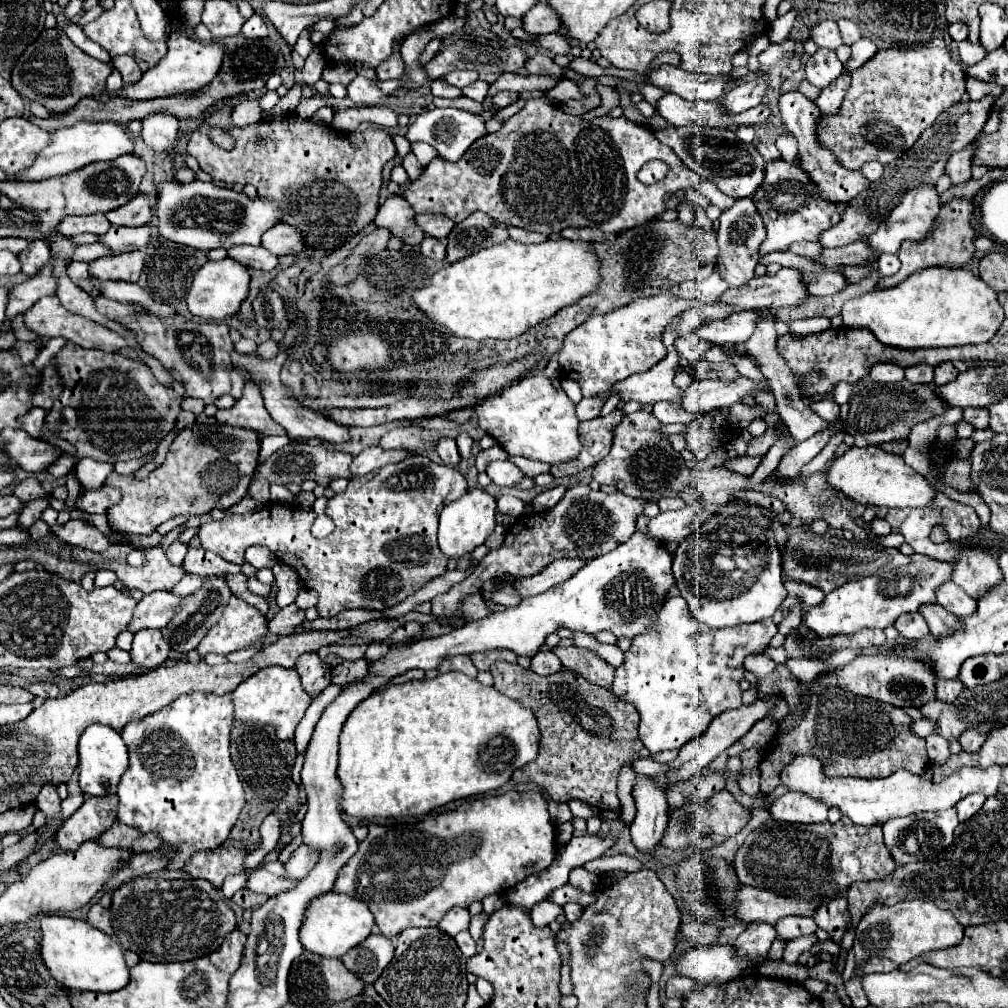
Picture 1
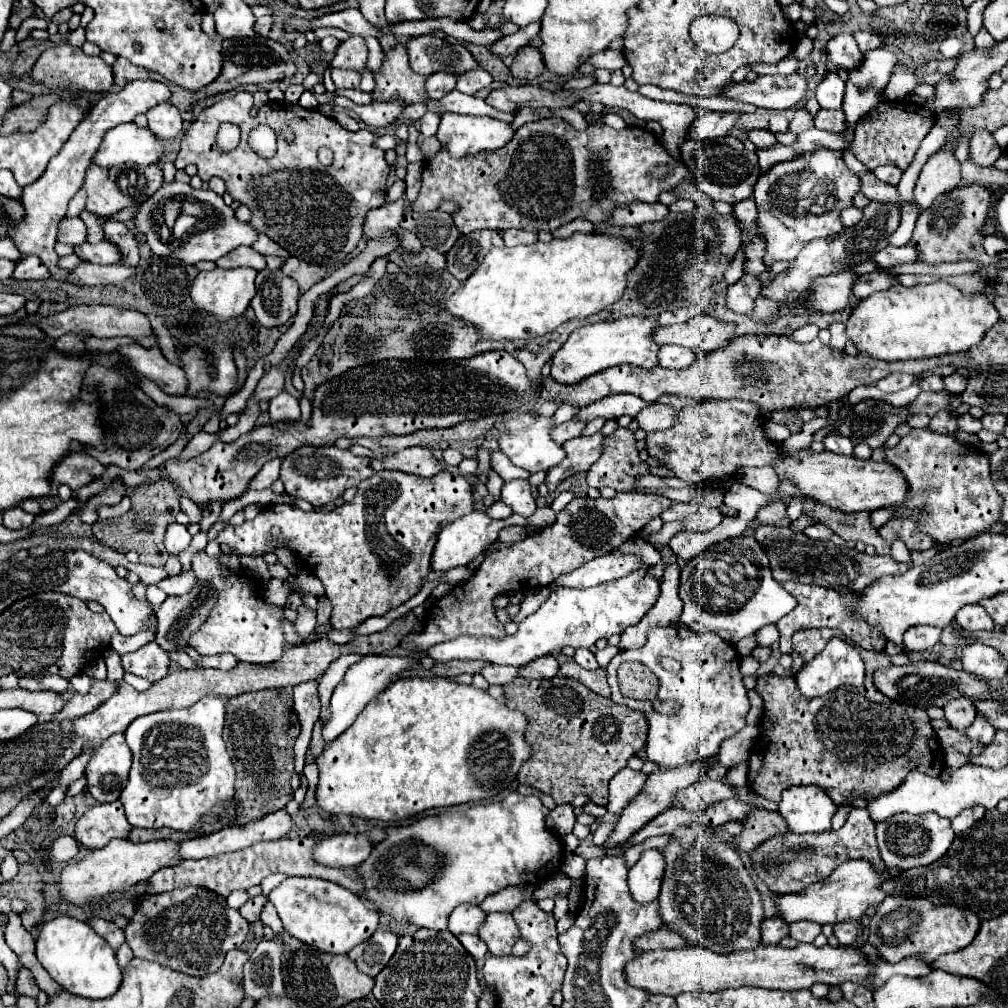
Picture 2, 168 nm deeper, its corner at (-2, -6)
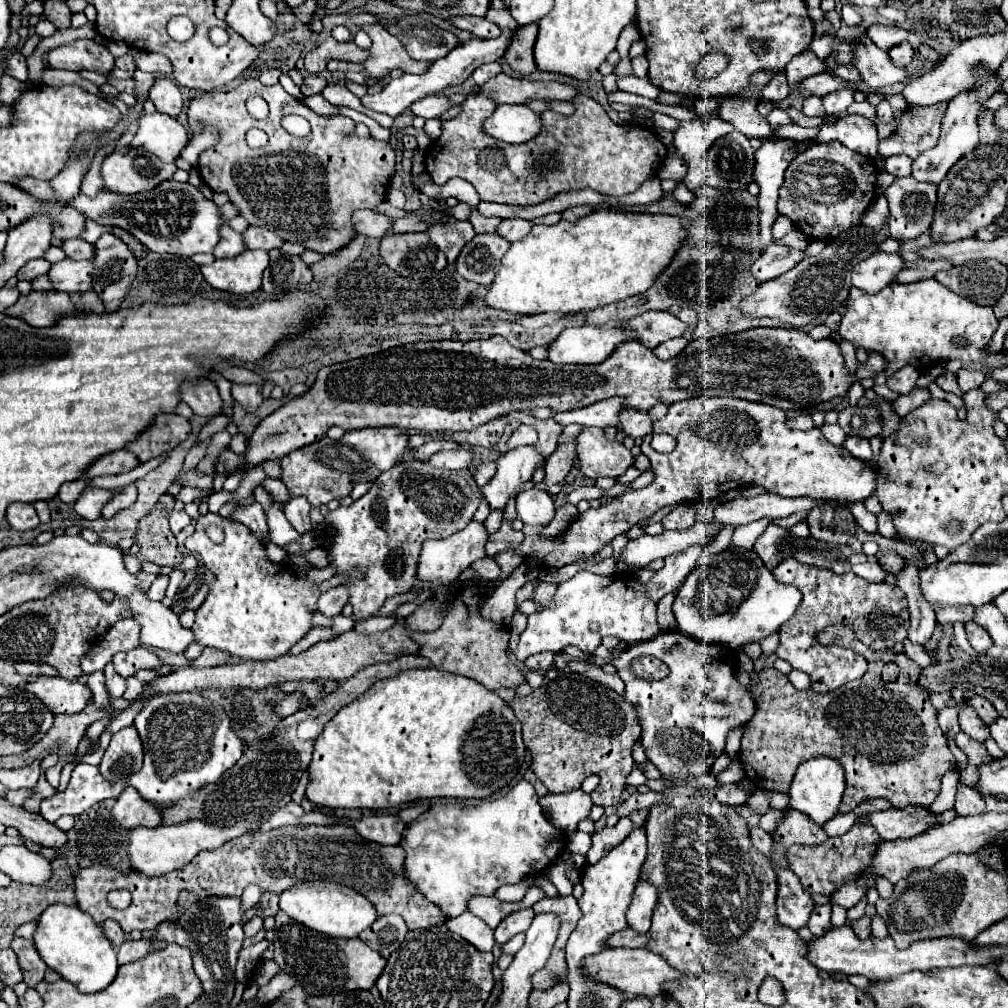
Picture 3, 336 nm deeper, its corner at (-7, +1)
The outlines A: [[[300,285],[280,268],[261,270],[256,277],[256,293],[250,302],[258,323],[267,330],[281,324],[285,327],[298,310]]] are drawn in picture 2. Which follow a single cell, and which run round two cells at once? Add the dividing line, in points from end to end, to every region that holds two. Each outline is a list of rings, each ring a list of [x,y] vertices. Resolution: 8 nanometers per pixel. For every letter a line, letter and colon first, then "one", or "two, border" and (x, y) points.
A: one

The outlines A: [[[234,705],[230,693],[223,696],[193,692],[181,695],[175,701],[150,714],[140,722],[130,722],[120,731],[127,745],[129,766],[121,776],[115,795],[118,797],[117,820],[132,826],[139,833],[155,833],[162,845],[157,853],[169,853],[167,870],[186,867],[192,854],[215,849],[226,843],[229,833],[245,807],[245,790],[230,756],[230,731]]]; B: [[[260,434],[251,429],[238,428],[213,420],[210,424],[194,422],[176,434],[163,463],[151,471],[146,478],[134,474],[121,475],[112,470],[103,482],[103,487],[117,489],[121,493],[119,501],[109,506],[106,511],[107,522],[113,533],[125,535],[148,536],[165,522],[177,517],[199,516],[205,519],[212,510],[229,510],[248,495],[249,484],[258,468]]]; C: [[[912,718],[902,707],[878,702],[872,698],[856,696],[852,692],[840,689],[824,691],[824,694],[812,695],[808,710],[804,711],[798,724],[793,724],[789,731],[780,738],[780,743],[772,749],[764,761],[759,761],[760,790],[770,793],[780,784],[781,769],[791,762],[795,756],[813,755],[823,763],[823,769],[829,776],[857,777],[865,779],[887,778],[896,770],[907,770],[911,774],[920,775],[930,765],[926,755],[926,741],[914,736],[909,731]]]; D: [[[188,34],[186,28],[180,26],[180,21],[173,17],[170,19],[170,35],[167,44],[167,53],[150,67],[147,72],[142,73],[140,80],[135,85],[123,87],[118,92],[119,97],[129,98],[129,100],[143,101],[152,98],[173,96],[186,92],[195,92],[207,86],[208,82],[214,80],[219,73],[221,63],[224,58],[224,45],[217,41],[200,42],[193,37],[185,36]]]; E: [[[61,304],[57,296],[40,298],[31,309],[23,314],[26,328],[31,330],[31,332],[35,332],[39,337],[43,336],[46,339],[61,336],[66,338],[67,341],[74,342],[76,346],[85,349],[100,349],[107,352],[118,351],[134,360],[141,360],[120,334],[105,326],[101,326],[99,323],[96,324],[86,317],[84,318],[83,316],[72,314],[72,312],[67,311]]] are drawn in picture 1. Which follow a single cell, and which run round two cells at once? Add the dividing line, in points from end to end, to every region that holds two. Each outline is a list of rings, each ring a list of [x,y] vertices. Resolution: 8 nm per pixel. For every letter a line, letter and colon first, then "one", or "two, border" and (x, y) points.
A: one
B: one
C: one
D: one
E: one

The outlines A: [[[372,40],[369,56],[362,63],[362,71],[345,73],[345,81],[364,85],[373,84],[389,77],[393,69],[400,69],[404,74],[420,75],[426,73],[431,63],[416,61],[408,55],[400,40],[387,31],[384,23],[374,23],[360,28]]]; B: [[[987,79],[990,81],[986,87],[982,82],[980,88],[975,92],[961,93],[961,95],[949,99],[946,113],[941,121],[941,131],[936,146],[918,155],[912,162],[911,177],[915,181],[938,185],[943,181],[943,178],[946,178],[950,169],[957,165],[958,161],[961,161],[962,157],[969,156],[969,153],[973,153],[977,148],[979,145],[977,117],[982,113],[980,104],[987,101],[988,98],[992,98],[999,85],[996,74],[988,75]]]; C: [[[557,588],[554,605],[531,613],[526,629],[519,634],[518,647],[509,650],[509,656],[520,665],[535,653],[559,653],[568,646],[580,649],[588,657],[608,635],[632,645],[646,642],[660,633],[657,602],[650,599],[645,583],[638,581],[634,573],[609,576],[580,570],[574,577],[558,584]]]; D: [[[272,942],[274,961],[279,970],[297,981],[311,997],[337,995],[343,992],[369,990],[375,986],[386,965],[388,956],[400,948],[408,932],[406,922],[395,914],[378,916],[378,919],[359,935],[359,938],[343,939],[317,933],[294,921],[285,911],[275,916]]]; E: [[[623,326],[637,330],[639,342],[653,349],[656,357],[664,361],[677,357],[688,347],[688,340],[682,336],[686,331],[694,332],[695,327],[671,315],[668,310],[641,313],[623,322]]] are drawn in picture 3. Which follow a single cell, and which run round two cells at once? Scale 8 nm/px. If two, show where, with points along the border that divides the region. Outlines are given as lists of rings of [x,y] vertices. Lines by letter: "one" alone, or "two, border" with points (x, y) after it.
A: one
B: one
C: one
D: two, border (359, 937), (367, 946), (387, 959)
E: two, border (681, 337), (675, 336), (664, 340), (653, 350)

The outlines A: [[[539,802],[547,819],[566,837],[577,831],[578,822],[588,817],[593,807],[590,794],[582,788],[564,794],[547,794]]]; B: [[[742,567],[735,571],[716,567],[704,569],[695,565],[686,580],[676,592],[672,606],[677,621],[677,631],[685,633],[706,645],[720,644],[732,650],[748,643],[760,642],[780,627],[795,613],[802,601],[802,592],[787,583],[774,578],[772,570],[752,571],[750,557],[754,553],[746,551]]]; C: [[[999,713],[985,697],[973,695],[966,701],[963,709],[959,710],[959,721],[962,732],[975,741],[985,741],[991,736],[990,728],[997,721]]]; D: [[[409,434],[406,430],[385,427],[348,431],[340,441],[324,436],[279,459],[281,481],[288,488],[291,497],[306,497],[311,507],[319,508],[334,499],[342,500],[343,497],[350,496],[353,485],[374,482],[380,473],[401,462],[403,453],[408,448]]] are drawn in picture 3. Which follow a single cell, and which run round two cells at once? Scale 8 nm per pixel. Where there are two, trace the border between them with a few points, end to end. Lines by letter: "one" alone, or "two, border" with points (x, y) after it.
A: one
B: one
C: two, border (966, 703), (975, 710), (988, 726)
D: one

